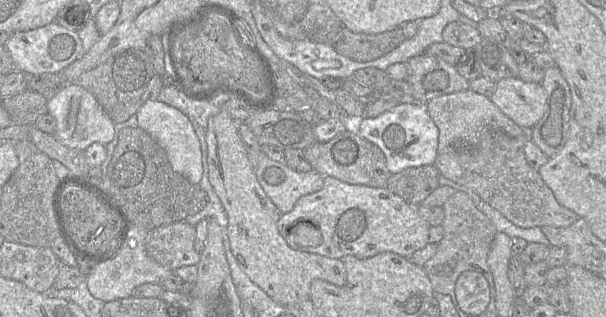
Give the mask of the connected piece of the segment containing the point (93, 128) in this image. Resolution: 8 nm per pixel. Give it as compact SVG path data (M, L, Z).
M67 83L47 98L48 113L56 120L54 136L63 145L85 151L91 144L98 142L107 145L114 138L114 122L105 113L96 98L81 86Z

